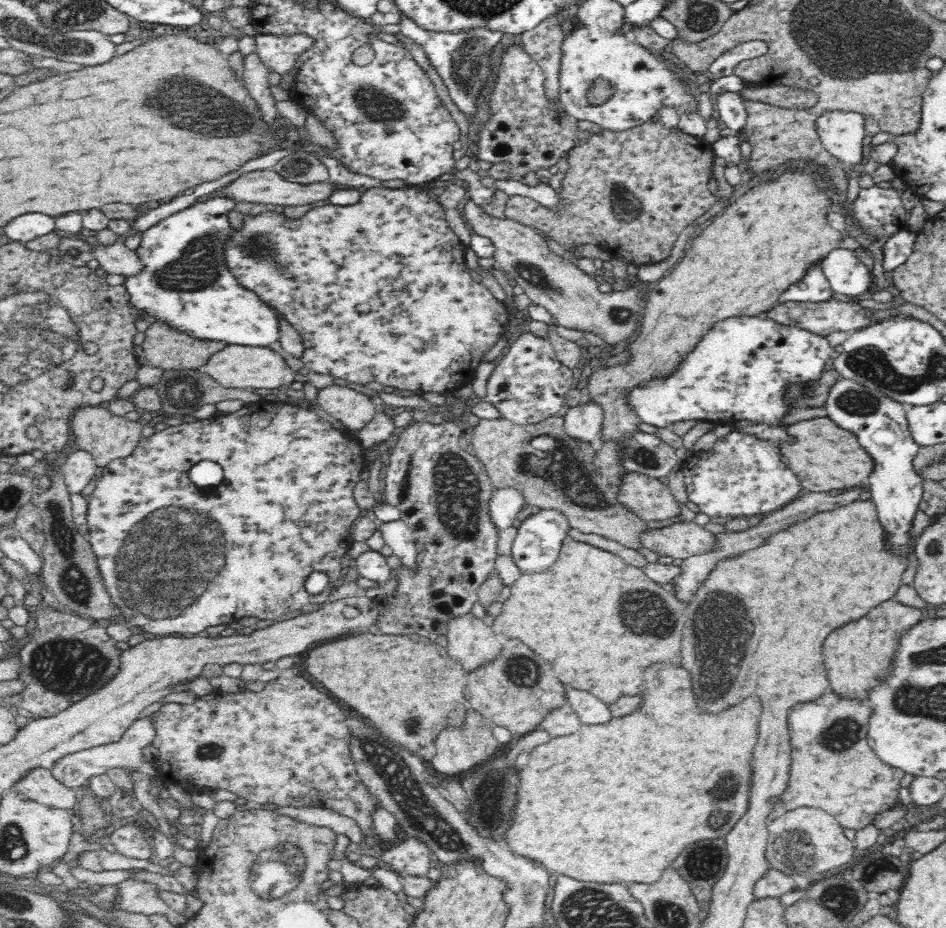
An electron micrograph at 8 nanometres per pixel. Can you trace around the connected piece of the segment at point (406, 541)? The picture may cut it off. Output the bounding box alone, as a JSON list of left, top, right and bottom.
[379,519,420,574]

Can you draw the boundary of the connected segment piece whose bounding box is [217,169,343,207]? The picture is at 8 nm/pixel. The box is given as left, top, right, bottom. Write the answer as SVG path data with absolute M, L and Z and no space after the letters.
M272 169L250 171L242 174L236 180L230 182L224 188L218 189L217 194L219 196L226 195L226 197L234 198L234 201L250 201L259 202L265 205L273 204L286 206L302 206L306 204L312 204L312 202L320 202L320 200L326 200L330 198L336 190L343 188L332 181L315 182L312 184L304 184L297 182L290 182L288 179L282 177L276 171Z

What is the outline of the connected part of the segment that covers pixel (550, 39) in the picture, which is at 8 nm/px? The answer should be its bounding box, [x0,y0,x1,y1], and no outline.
[522,9,569,122]

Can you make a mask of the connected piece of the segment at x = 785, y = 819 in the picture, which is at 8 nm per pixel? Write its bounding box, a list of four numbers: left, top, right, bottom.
[766,807,861,882]

